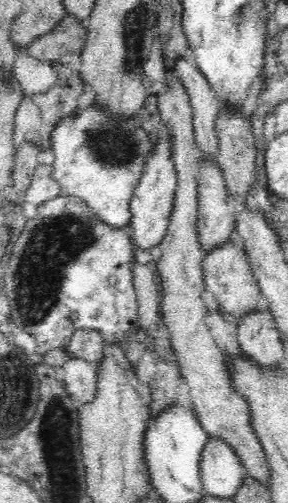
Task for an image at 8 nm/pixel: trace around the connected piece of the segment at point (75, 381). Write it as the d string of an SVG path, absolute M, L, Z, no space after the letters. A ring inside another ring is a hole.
M71 357L63 365L65 376L63 386L79 405L95 401L97 393L97 371L82 359Z

